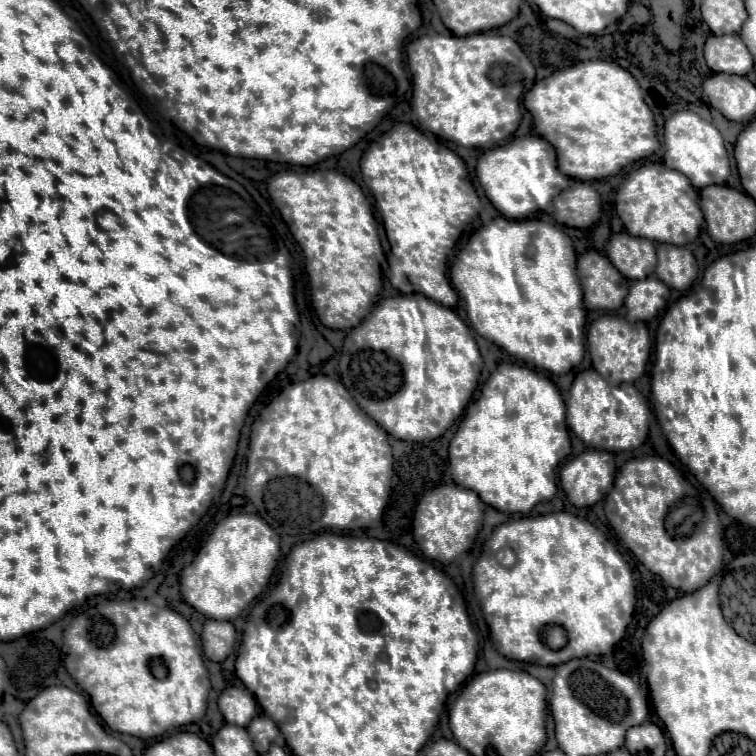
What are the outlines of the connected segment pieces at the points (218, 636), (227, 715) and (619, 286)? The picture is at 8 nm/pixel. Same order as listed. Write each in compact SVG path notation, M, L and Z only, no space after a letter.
M205 620L201 632L203 652L213 662L223 662L235 646L235 628L231 622L215 622Z
M237 686L225 688L217 700L217 706L225 722L237 726L247 726L251 718L257 714L255 696L247 688L237 688Z
M589 250L577 260L577 274L583 286L587 310L617 310L621 308L629 284L609 258L597 250Z

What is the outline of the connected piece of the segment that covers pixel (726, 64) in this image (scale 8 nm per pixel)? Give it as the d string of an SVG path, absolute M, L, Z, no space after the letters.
M739 34L709 36L705 42L705 62L713 72L745 76L753 68L753 56Z

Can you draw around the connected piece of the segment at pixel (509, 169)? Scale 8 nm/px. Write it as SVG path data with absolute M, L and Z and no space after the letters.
M521 136L483 152L477 160L477 180L491 204L507 218L527 218L537 210L549 212L551 200L571 182L557 168L555 148L539 136Z

